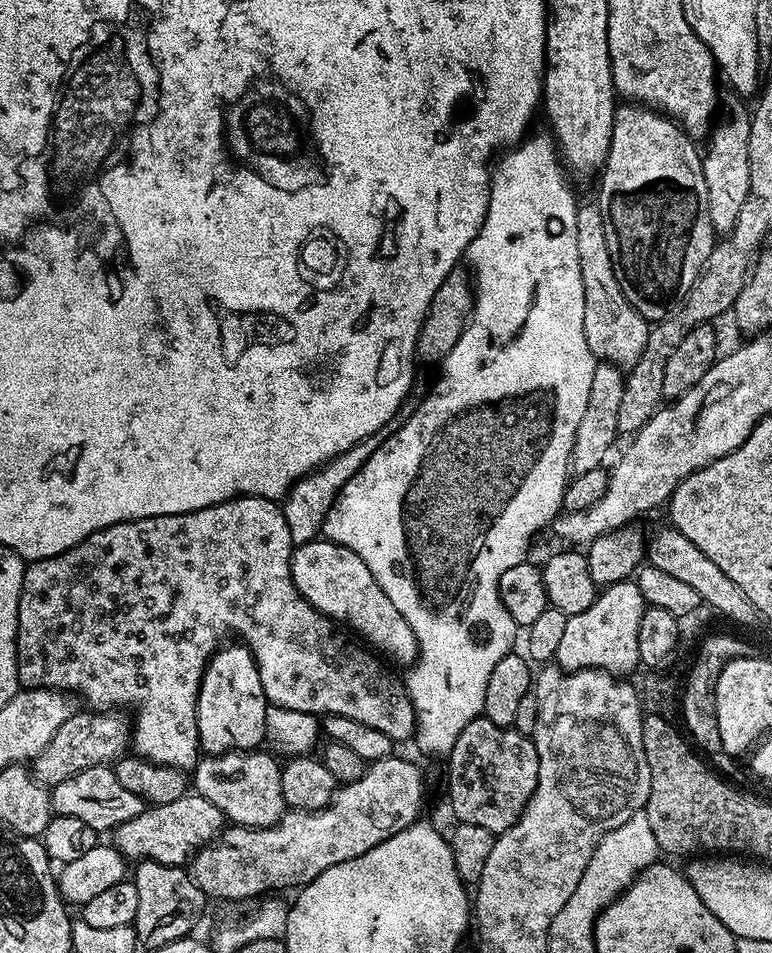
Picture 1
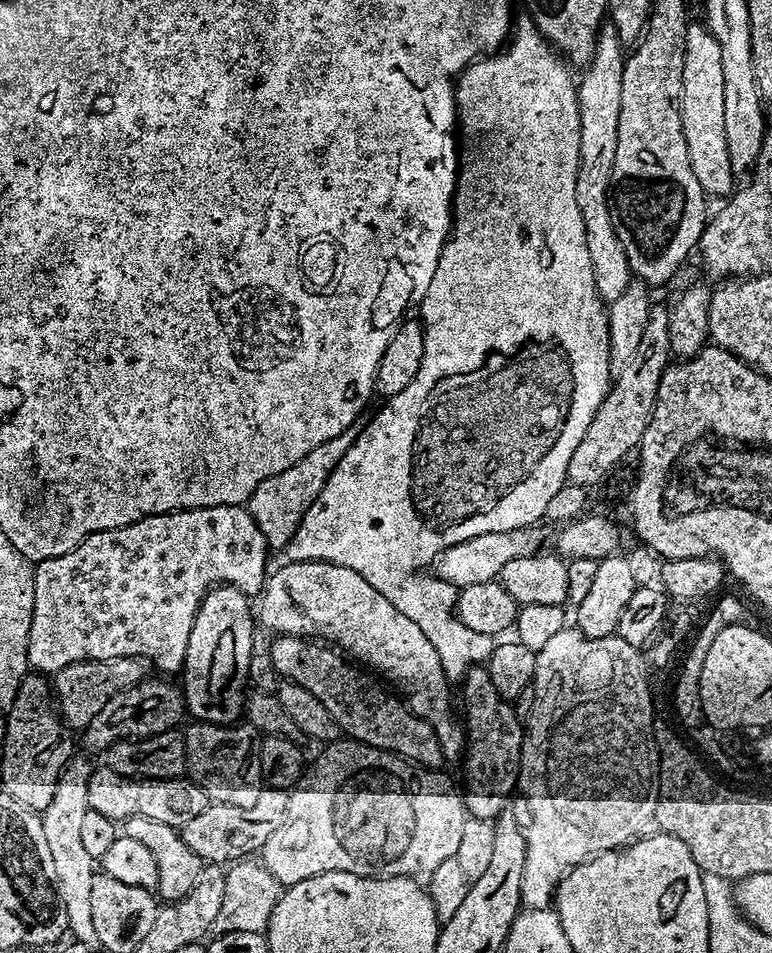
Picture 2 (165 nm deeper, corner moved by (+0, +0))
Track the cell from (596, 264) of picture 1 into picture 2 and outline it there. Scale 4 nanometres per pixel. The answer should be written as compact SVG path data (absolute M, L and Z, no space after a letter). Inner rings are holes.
M605 23L596 36L594 58L583 69L584 77L578 80L580 98L580 173L578 174L578 206L582 210L584 229L586 230L586 250L590 254L590 262L594 266L594 282L601 300L611 302L621 297L626 286L633 283L630 262L626 258L626 250L622 250L622 242L618 242L618 234L612 225L610 207L610 189L612 186L612 167L614 154L618 154L618 114L622 106L622 70L626 59L625 45L618 38L616 27Z

